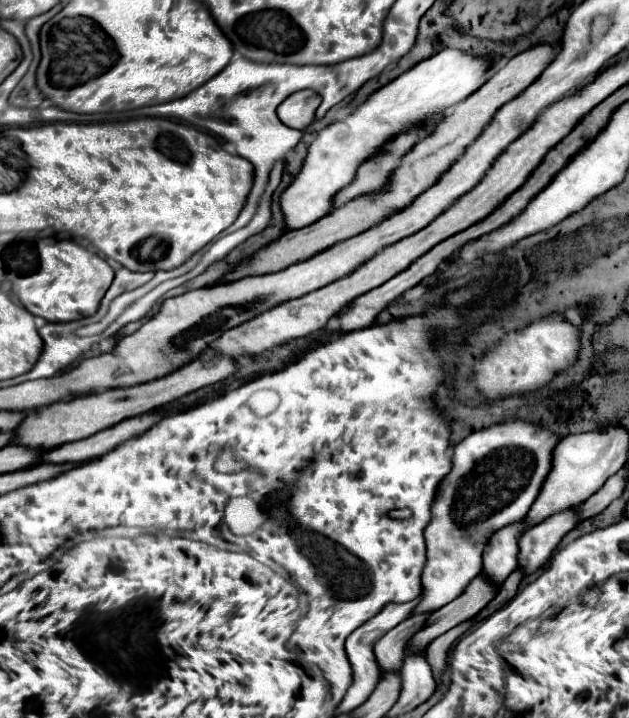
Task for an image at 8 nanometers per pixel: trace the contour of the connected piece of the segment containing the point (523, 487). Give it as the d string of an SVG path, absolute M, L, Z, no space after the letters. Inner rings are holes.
M513 421L475 431L453 451L453 467L437 487L431 505L431 521L425 527L427 561L421 573L421 599L411 615L433 613L459 597L477 573L487 541L503 527L519 523L525 509L541 489L541 477L549 469L549 449L559 437L543 427Z

